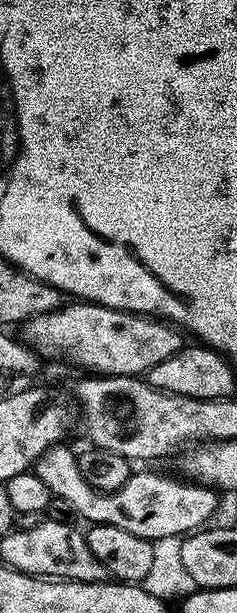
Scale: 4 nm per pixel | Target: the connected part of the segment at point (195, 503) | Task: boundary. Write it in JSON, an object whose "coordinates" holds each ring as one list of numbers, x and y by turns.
{"coordinates":[[60,442,47,449,33,465,36,476,49,486,56,501,64,500,88,525,104,524,121,526,137,538,160,542,166,536,182,537,202,529,215,512,219,500,216,489,202,484,188,482,186,479,174,480,171,476,162,476,159,472,132,471,131,476,116,492,98,492,81,474,76,453]]}

